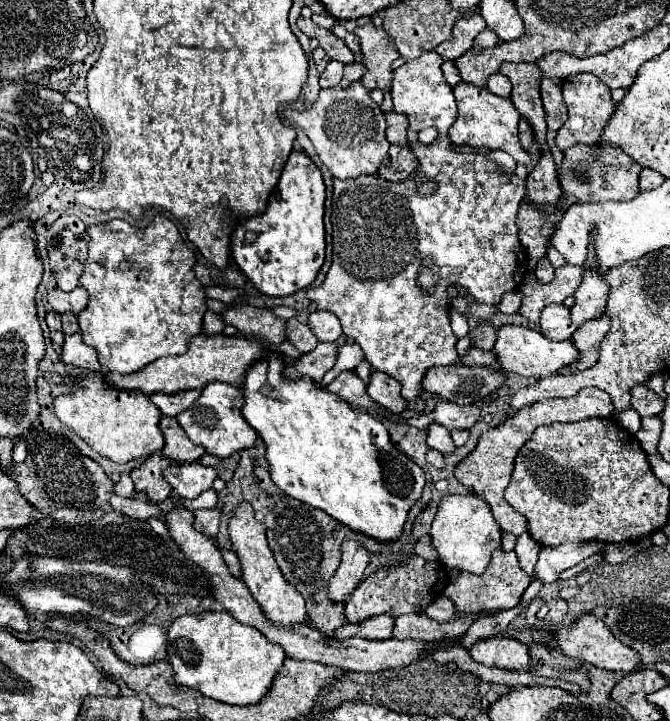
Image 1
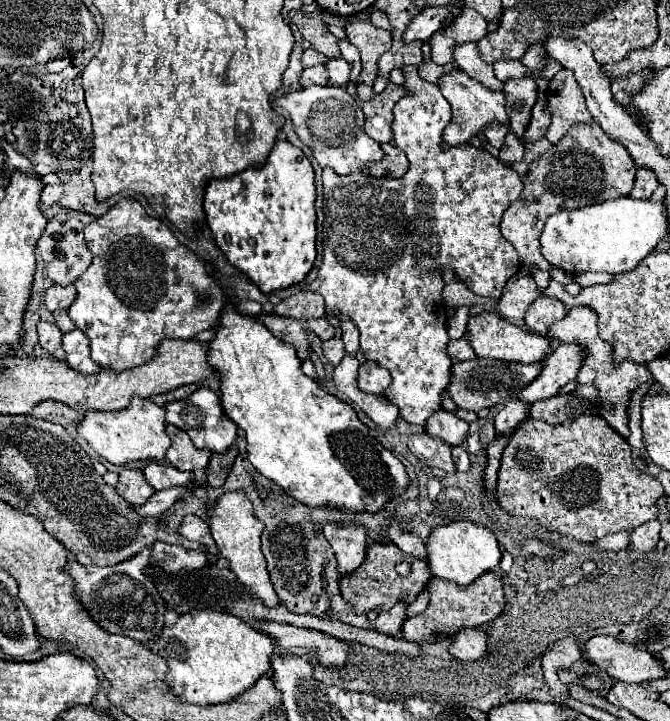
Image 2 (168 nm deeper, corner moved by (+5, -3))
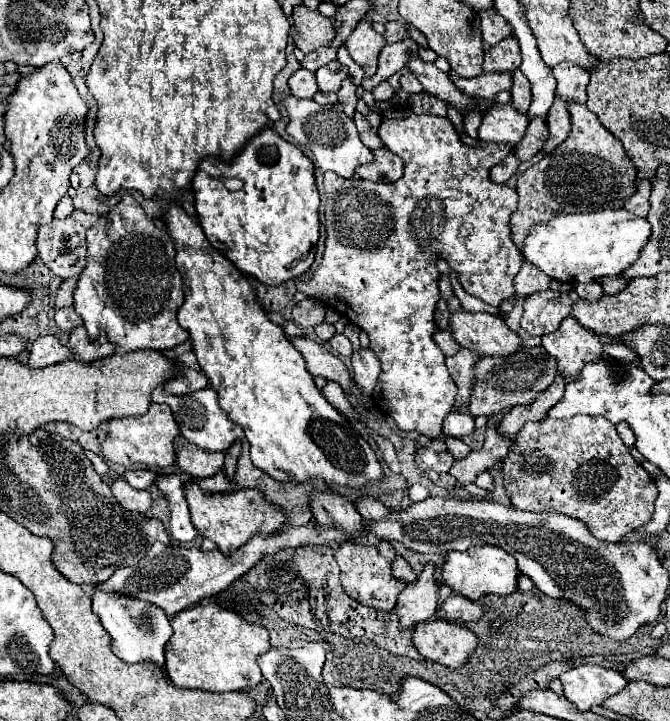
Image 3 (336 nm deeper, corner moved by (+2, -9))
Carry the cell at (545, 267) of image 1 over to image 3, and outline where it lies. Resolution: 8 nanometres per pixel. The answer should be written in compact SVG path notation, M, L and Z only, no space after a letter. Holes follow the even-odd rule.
M519 297L514 309L505 317L505 321L507 325L514 332L518 332L520 330L520 319L523 314L523 304L526 301L526 297Z

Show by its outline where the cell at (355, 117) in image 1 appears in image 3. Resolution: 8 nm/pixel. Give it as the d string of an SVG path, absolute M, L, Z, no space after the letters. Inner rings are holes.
M294 95L286 97L282 101L284 109L288 111L288 127L286 131L294 137L296 143L304 145L314 159L318 161L322 171L334 171L336 175L350 179L360 165L368 165L374 159L374 151L368 149L358 135L358 129L354 125L354 119L344 113L342 103L334 105L318 105L312 99L298 99Z

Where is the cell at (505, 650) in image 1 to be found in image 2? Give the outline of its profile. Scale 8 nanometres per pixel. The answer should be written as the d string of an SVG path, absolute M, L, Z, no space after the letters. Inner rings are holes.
M461 629L453 635L447 651L461 661L477 661L487 653L487 635L479 629Z

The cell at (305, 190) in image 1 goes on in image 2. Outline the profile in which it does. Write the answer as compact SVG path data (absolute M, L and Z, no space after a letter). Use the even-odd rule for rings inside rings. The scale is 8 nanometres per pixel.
M277 139L271 153L269 153L269 157L267 157L267 161L261 167L247 167L245 171L241 171L237 175L231 175L231 177L225 177L225 179L211 179L207 183L207 189L205 189L205 195L203 195L203 211L205 211L207 225L209 225L209 229L215 237L215 243L225 253L227 261L233 267L237 267L241 273L245 273L263 293L271 293L275 289L285 289L293 283L301 283L305 279L305 275L311 271L313 261L315 261L315 181L313 181L313 167L311 167L309 159L303 155L303 151L295 145L291 145L289 141Z

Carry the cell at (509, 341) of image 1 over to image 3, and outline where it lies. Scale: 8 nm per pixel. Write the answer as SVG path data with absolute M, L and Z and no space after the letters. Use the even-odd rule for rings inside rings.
M464 309L450 317L452 337L480 357L506 357L522 349L522 339L502 317L490 313L466 313Z

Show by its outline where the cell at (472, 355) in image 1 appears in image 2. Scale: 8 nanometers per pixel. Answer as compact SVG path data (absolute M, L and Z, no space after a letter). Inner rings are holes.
M455 339L447 343L447 353L451 359L457 361L465 361L465 359L475 359L475 353L471 349L471 345L467 343L467 339Z

